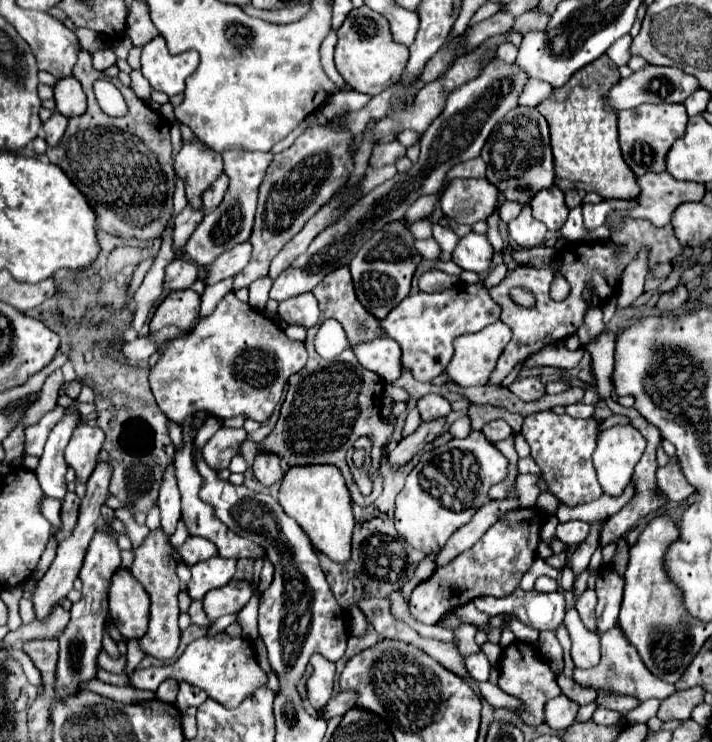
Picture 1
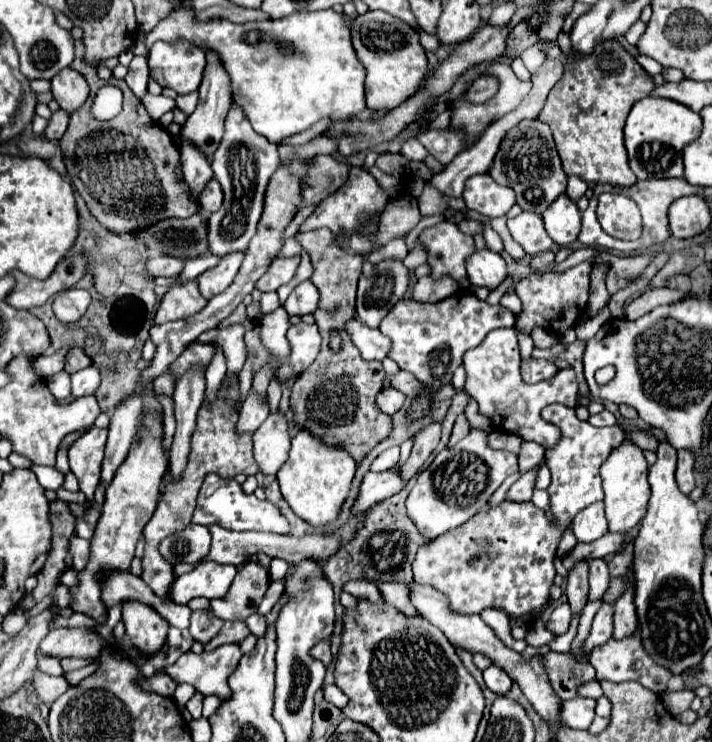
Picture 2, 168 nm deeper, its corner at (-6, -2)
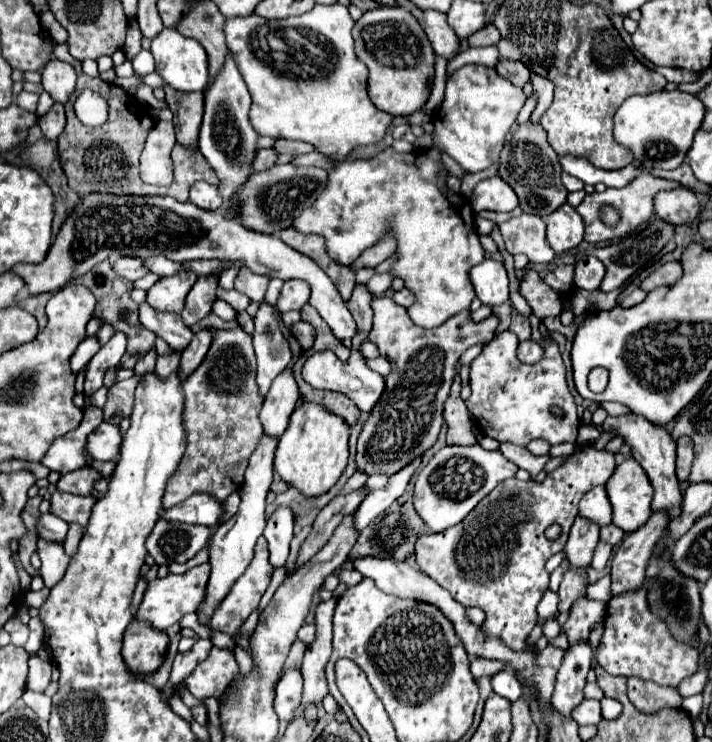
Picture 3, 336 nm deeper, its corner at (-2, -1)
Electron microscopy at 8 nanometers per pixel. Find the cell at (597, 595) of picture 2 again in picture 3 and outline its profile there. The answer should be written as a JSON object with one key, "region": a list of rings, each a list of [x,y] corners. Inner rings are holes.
{"region":[[[577,515],[571,527],[569,541],[565,545],[567,559],[577,567],[589,567],[597,541],[599,541],[599,525]]]}

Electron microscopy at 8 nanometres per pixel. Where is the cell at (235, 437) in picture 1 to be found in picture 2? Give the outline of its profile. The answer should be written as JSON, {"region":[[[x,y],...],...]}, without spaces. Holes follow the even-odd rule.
{"region":[[[249,392],[241,412],[239,412],[239,420],[237,420],[237,434],[245,434],[245,432],[255,432],[265,418],[269,416],[269,406],[267,402],[261,402],[259,396],[255,396],[253,392]]]}

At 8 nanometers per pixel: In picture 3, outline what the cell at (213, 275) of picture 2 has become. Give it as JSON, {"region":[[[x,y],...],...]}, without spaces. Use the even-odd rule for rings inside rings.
{"region":[[[199,277],[193,285],[193,289],[187,295],[185,309],[181,313],[183,323],[187,327],[197,325],[213,307],[215,303],[215,287],[217,287],[217,277]]]}

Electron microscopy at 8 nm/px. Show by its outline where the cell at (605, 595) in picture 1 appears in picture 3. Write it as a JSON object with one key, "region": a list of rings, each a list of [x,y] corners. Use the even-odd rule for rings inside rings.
{"region":[[[589,643],[571,645],[565,653],[563,665],[557,671],[555,691],[551,697],[551,705],[559,715],[571,717],[571,711],[585,699],[583,687],[585,687],[585,677],[589,669],[591,669]]]}

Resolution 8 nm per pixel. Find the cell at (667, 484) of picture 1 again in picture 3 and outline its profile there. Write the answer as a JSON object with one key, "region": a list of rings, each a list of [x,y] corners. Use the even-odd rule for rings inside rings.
{"region":[[[679,437],[676,441],[676,476],[681,483],[687,481],[693,463],[693,445],[689,437]]]}

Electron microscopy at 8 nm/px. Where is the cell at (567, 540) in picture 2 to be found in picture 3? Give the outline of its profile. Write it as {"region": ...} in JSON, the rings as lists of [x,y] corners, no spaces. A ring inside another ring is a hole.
{"region":[[[564,558],[561,564],[550,574],[549,589],[557,592],[560,586],[560,583],[563,579],[563,573],[567,570],[569,566],[569,561],[567,558]]]}

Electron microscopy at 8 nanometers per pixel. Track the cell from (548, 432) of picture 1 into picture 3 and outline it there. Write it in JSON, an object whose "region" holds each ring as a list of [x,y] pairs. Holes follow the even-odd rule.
{"region":[[[577,445],[575,453],[555,471],[551,471],[543,483],[537,481],[517,481],[515,477],[501,481],[481,503],[457,525],[441,531],[427,533],[419,537],[415,545],[415,557],[423,573],[435,579],[443,589],[447,589],[455,601],[465,607],[479,607],[485,611],[485,621],[481,631],[486,635],[499,637],[509,649],[525,651],[525,641],[533,627],[539,623],[537,619],[537,603],[543,593],[549,589],[549,573],[545,563],[549,557],[559,553],[569,537],[569,529],[577,515],[577,503],[585,493],[593,487],[603,485],[615,471],[615,455],[607,451],[597,451],[591,445]],[[557,523],[561,527],[561,535],[557,539],[547,539],[545,529]]]}

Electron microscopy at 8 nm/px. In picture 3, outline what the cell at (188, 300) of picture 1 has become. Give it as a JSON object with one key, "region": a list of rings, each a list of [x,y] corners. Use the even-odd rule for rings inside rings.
{"region":[[[179,271],[175,275],[161,277],[151,289],[147,289],[147,303],[159,311],[181,313],[185,297],[195,281],[195,271]]]}

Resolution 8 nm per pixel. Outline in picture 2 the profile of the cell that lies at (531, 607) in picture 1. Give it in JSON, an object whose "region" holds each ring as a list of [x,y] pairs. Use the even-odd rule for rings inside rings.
{"region":[[[487,608],[479,616],[483,618],[483,622],[487,622],[487,626],[491,626],[495,630],[495,634],[508,648],[521,653],[527,647],[527,643],[523,639],[517,640],[512,637],[510,618],[505,611]]]}

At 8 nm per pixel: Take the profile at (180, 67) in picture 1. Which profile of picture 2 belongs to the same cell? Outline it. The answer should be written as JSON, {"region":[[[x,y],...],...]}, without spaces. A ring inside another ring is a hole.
{"region":[[[155,42],[149,52],[149,72],[155,82],[159,82],[163,88],[171,88],[177,94],[189,94],[195,92],[201,84],[205,70],[205,52],[201,48],[195,48],[189,42],[177,42],[177,44],[167,44],[167,42]]]}

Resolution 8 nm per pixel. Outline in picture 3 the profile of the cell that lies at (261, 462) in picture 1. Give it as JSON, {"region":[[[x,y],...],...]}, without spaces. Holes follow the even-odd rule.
{"region":[[[285,369],[283,373],[279,373],[265,397],[265,403],[261,407],[259,419],[263,423],[263,431],[267,435],[279,437],[285,433],[289,417],[299,401],[299,389],[293,377],[291,369]]]}

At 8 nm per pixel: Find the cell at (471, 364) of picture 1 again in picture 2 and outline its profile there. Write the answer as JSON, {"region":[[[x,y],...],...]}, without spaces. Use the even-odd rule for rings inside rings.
{"region":[[[499,328],[491,330],[491,334],[477,346],[467,350],[463,356],[463,368],[467,374],[465,392],[477,400],[479,412],[491,418],[495,430],[505,430],[511,434],[521,436],[523,440],[533,440],[541,446],[553,446],[561,432],[553,424],[541,418],[541,410],[547,404],[559,402],[565,406],[577,406],[577,382],[575,372],[571,368],[559,370],[553,378],[525,384],[519,372],[519,346],[517,346],[517,332],[515,328]]]}

